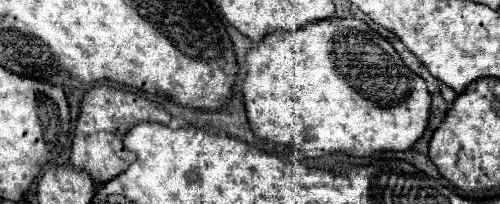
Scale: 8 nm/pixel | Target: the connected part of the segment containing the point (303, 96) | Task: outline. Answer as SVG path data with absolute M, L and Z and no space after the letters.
M326 19L326 21L310 23L310 25L306 25L306 27L298 29L298 31L292 31L292 33L290 31L274 31L270 35L266 35L262 39L262 43L254 45L246 53L246 63L248 63L248 75L246 75L242 93L244 93L244 105L246 105L248 121L250 121L250 127L252 127L254 135L264 139L264 141L270 141L274 145L296 147L302 153L302 157L306 157L306 159L318 159L318 157L330 155L330 153L346 153L346 155L354 155L354 157L370 157L370 155L374 155L378 151L408 151L408 149L412 149L416 145L416 141L424 135L424 131L428 127L430 95L428 95L424 79L420 79L416 73L412 73L404 65L404 61L400 59L396 49L360 19Z

